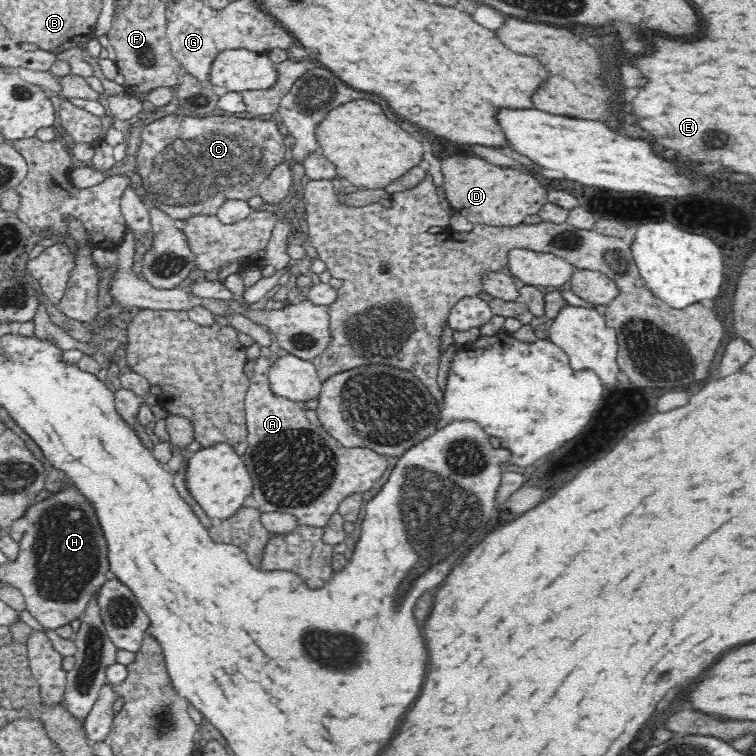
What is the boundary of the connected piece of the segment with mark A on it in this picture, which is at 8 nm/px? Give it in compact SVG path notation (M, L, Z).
M264 355L255 360L254 376L249 380L244 403L245 420L250 436L247 450L242 454L246 468L254 483L252 498L264 512L282 512L295 515L302 525L326 527L334 515L339 514L341 502L350 495L366 492L382 478L389 468L389 460L368 448L344 448L330 436L322 425L308 421L304 405L288 399L279 399L269 388L269 371L272 363Z

